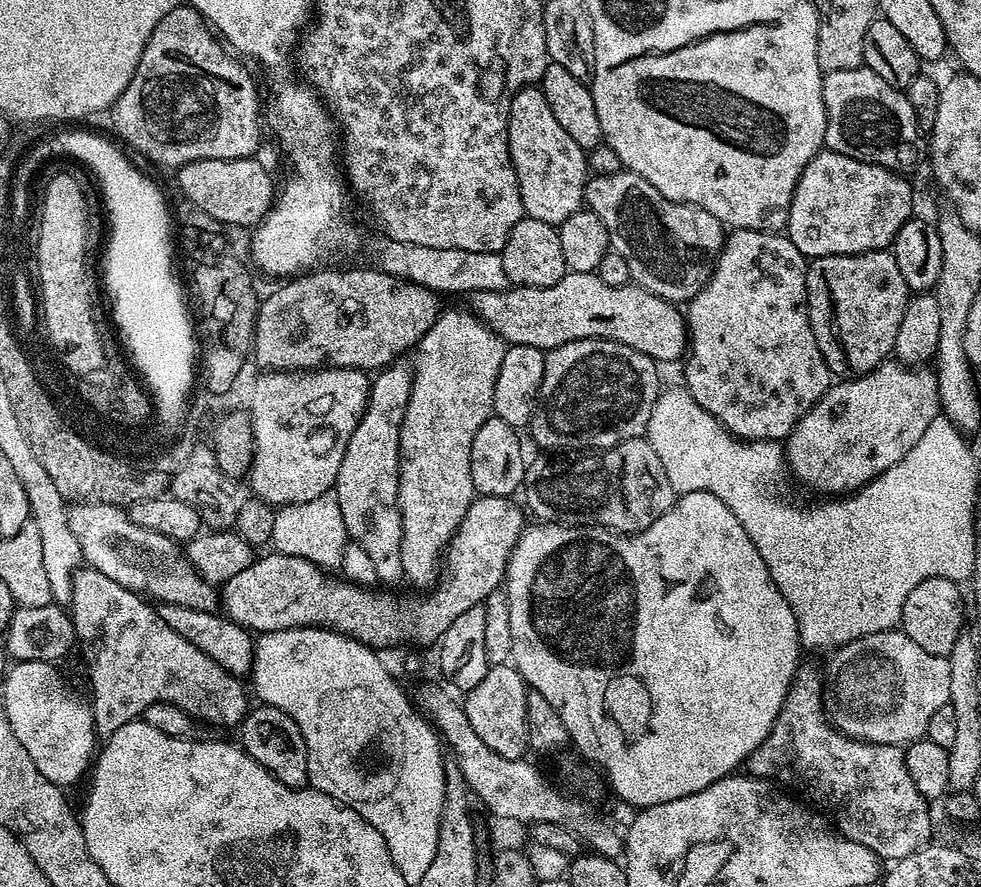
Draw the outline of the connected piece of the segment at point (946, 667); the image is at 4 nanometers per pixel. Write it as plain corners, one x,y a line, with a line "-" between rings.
902,630
891,632
879,632
878,634
866,634
862,638
852,640
849,644
843,644
841,648
835,649
828,660
828,669
822,672
822,695
824,697
824,715
828,717
829,724
838,732
845,736
852,737
853,740
864,740
868,744
894,744
897,746
907,746
913,740
923,740
928,735
930,717
939,710
940,707
949,704
950,698
950,662
946,656
929,654
927,650
922,650
910,639

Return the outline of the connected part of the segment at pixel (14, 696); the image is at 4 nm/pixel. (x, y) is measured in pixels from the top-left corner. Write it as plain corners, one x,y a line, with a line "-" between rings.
21,660
11,666
4,676
2,700
10,730
14,730
18,742
22,742
34,766
38,766
42,778
50,778
50,782
65,790
71,789
71,784
79,782
84,767
86,772
93,763
98,748
92,705
68,689
55,663

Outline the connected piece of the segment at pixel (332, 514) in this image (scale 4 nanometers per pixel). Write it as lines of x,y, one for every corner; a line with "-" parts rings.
325,494
310,498
308,502
285,504
275,509
274,530
271,547
279,555
306,558
319,564
325,570
339,569
342,562
342,550
348,545
346,522
342,522
342,510
338,510
335,495

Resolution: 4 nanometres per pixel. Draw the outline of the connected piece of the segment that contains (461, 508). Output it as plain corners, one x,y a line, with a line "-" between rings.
452,308
449,310
441,311
440,316
434,322
434,326
430,326
430,330
426,330
426,334
421,338
420,343
416,345
414,349
414,355
416,355
416,360
411,361
412,366
412,389
410,390
410,400
406,406
404,417
402,418
402,428
400,430
400,485
398,486
398,502
400,503
400,517
402,518
402,570
404,571
404,579
410,585
413,584
413,589
416,590
428,590
435,585
438,579
438,569
442,564
442,557
444,554
444,549
448,547
450,538
455,534
458,526
462,522
462,518
466,514
466,510
472,505
474,497
477,495
476,487
474,482
470,478
470,446
474,442
474,434
478,434
478,426
482,426
482,422
486,422
489,416
492,415
492,399
494,398
494,382
498,378
498,366
502,366
502,358
504,357
505,343
500,339
498,334
491,332
485,324
478,319
471,311
465,310
465,312
459,312
458,309

